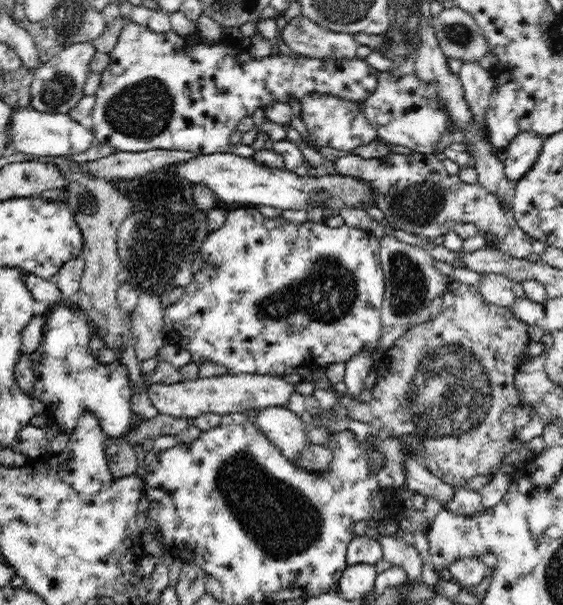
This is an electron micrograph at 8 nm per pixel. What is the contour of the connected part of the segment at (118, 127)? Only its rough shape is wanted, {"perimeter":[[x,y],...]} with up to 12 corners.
{"perimeter":[[128,20],[97,143],[229,153],[267,104],[361,103],[365,59],[208,45]]}

